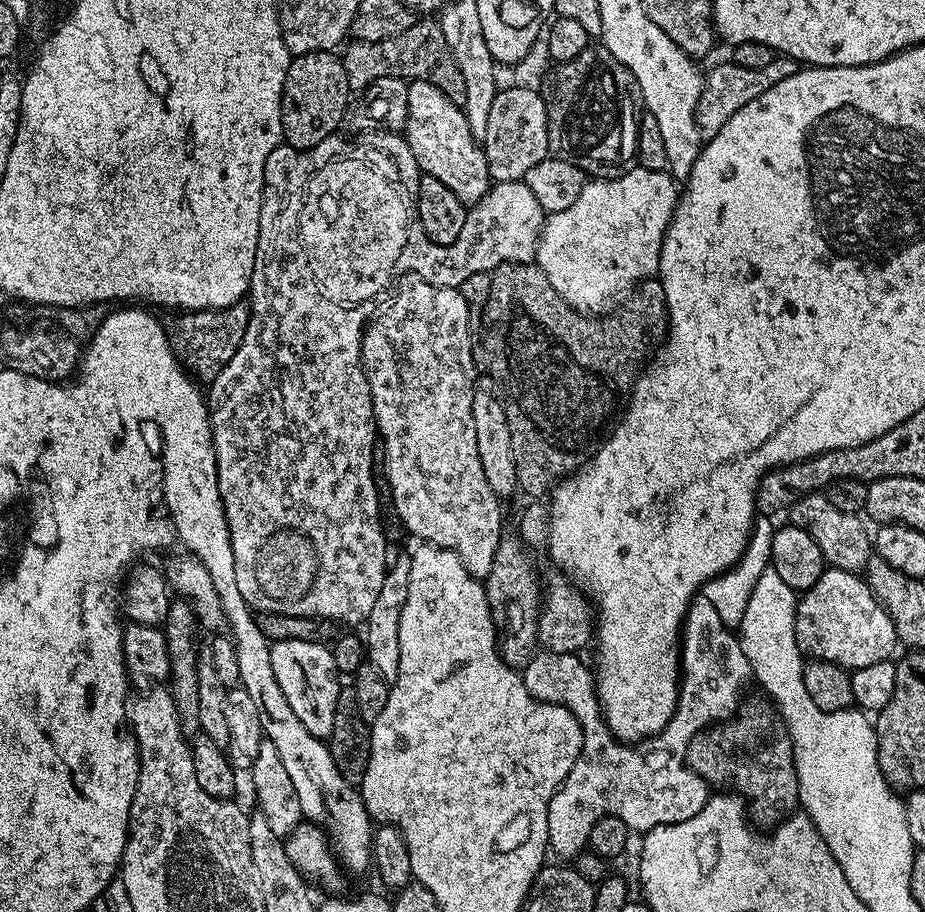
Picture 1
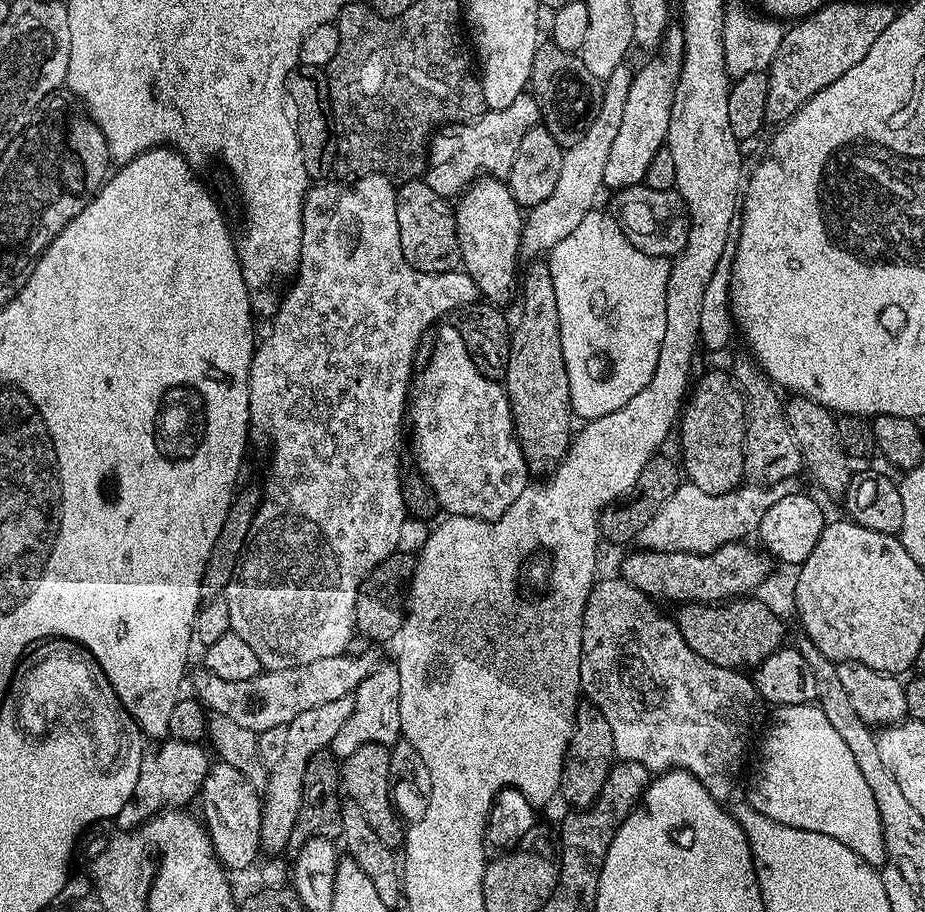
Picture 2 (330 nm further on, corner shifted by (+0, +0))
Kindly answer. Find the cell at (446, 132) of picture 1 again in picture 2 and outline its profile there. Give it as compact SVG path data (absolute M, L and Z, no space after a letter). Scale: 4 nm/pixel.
M481 175L464 188L455 201L454 211L463 271L475 282L477 293L485 301L504 306L512 296L512 287L518 284L516 260L520 256L520 205L507 183L492 175Z

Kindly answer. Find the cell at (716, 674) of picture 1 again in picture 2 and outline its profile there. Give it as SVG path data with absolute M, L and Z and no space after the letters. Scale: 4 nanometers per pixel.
M613 578L613 580L597 579L590 590L590 596L586 598L584 607L584 621L582 622L582 658L580 659L580 690L586 697L587 703L596 707L606 718L613 734L613 750L620 760L630 762L642 762L649 773L659 774L679 770L689 772L706 788L708 793L721 802L727 801L731 794L732 787L736 784L736 775L744 764L744 751L748 748L748 731L752 728L752 715L756 712L758 705L758 693L751 675L743 676L743 671L735 668L723 668L720 664L714 663L698 655L682 638L679 623L668 616L663 616L656 609L657 601L647 593L636 588L633 584L627 584L625 580Z

